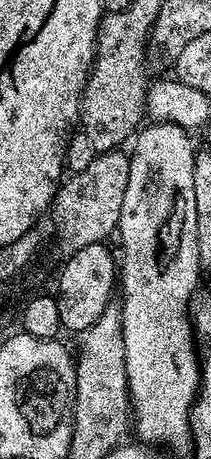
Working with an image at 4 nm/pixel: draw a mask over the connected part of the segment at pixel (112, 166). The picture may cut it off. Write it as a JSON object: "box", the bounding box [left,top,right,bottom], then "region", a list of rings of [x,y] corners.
{"box":[50,149,130,256],"region":[[[123,149],[106,150],[97,153],[86,168],[77,174],[69,173],[61,181],[56,197],[50,207],[50,219],[56,225],[56,238],[60,241],[61,255],[67,256],[86,248],[86,244],[104,242],[108,237],[117,233],[120,217],[122,216],[122,196],[126,196],[126,180],[130,176],[130,157]]]}

